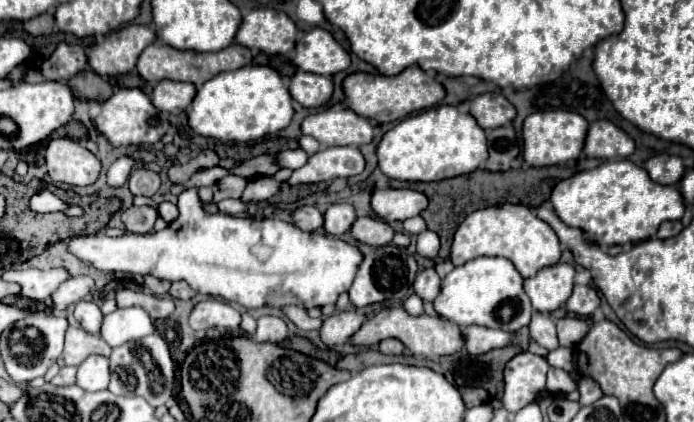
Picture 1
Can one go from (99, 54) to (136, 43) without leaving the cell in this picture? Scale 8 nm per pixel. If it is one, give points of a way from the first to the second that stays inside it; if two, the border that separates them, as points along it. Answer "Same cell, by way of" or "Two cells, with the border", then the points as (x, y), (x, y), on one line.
Same cell, by way of (118, 50)

